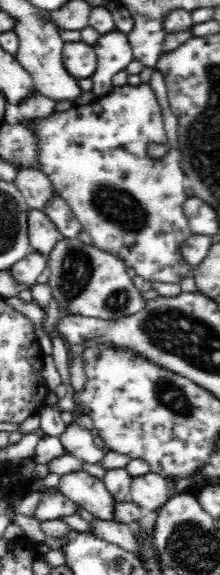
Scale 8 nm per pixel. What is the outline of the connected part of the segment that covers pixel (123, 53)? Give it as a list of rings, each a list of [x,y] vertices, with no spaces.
[[[120,31],[101,36],[92,47],[97,56],[97,69],[91,76],[94,82],[91,98],[99,98],[114,89],[114,77],[125,71],[134,57],[126,33]]]

